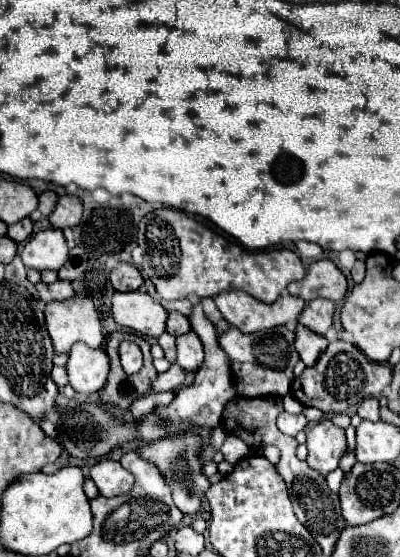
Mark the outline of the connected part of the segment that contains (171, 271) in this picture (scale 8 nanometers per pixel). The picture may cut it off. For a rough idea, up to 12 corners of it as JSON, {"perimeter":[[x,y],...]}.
{"perimeter":[[175,208],[141,220],[143,276],[165,300],[245,290],[275,302],[305,268],[247,252]]}

